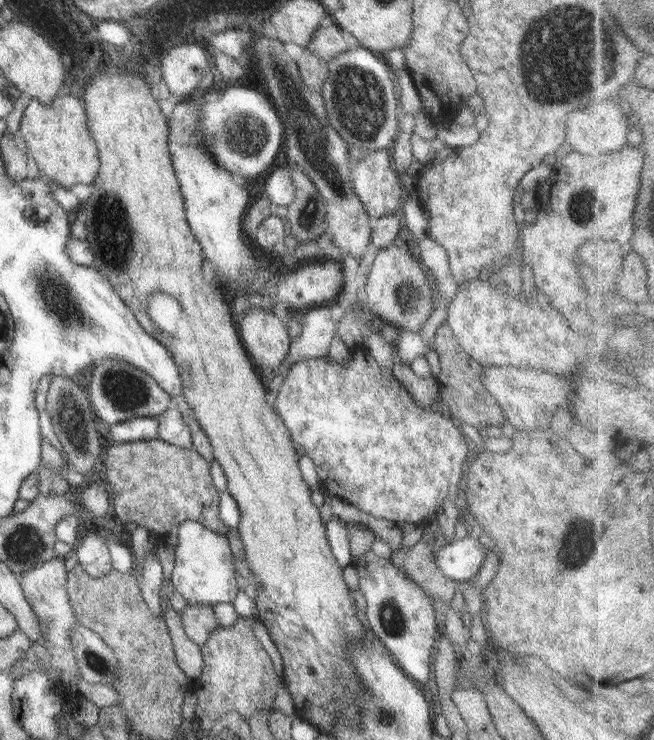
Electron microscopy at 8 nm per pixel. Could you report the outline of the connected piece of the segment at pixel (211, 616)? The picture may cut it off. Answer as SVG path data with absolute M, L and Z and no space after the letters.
M196 604L188 605L181 612L181 623L187 637L202 646L210 633L219 626L213 605Z

